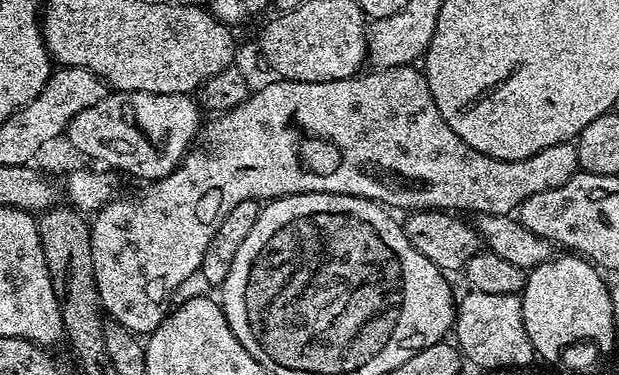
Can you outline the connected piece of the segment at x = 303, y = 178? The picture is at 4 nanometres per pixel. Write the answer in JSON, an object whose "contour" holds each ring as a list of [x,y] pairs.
{"contour":[[[402,65],[401,67],[389,67],[388,69],[377,69],[372,68],[371,73],[368,71],[360,72],[354,77],[349,79],[337,79],[336,81],[322,81],[321,83],[305,83],[304,81],[284,81],[282,79],[271,79],[268,85],[263,85],[259,90],[252,92],[245,99],[245,103],[241,103],[237,107],[233,107],[228,113],[221,113],[210,118],[211,122],[204,124],[202,126],[201,132],[197,140],[192,144],[191,148],[188,149],[187,154],[184,155],[183,160],[180,161],[178,167],[175,168],[173,172],[169,175],[165,175],[160,178],[159,181],[152,181],[150,183],[144,184],[143,190],[140,193],[135,193],[132,197],[122,197],[122,195],[116,196],[109,202],[109,204],[103,206],[98,213],[94,214],[93,220],[90,222],[91,226],[91,246],[93,247],[93,271],[95,272],[95,278],[97,279],[97,291],[99,292],[99,301],[103,305],[104,314],[110,320],[121,323],[121,327],[125,327],[131,333],[136,335],[150,335],[153,330],[161,324],[164,319],[167,318],[169,312],[169,306],[172,304],[171,296],[186,283],[187,280],[192,276],[193,278],[198,274],[199,268],[201,267],[201,259],[205,259],[205,250],[209,248],[210,241],[213,240],[213,235],[217,231],[217,227],[221,227],[221,223],[225,219],[225,215],[229,215],[229,211],[233,211],[233,207],[237,207],[237,203],[245,203],[246,201],[257,201],[260,203],[266,203],[276,197],[288,197],[294,193],[340,193],[341,195],[353,195],[354,197],[364,197],[370,201],[377,201],[380,205],[384,207],[390,207],[392,210],[398,211],[398,209],[407,209],[406,211],[418,211],[421,209],[442,209],[444,211],[458,211],[463,215],[478,215],[484,213],[485,215],[493,215],[494,217],[506,217],[508,215],[514,214],[518,210],[519,206],[525,203],[525,199],[529,199],[533,195],[538,195],[540,191],[553,191],[553,187],[561,187],[561,183],[569,183],[569,179],[572,175],[580,172],[579,167],[579,150],[570,141],[565,143],[557,143],[553,147],[545,147],[545,151],[537,151],[537,155],[529,155],[529,159],[513,159],[512,161],[506,161],[505,159],[493,159],[489,155],[485,155],[481,151],[477,151],[473,147],[469,147],[466,143],[460,139],[457,134],[453,131],[453,127],[449,127],[449,123],[445,123],[445,119],[441,115],[441,111],[437,111],[437,103],[433,103],[433,95],[429,91],[429,83],[427,82],[426,76],[422,72],[418,73],[418,68],[415,65]]]}

